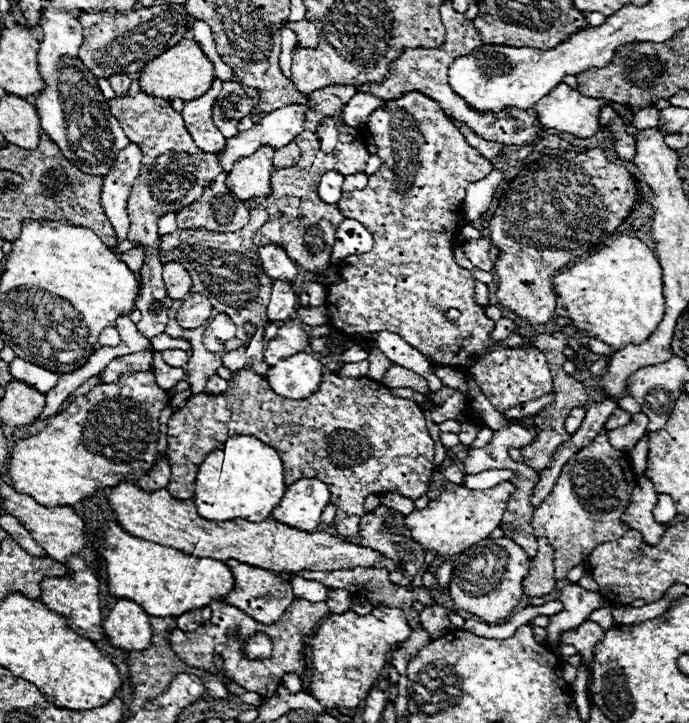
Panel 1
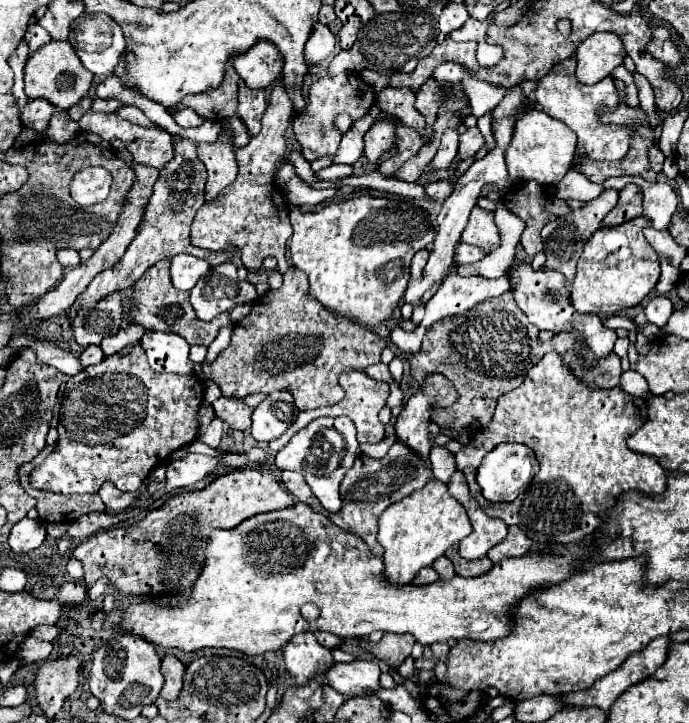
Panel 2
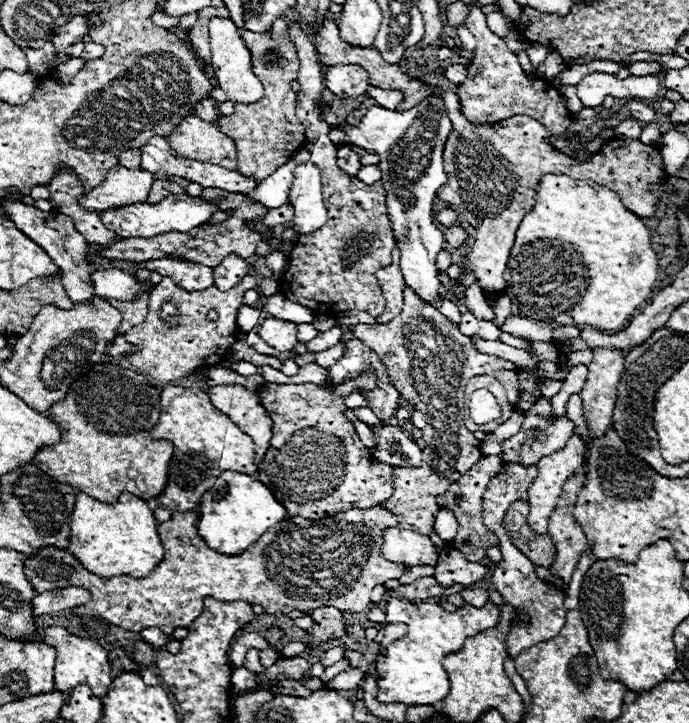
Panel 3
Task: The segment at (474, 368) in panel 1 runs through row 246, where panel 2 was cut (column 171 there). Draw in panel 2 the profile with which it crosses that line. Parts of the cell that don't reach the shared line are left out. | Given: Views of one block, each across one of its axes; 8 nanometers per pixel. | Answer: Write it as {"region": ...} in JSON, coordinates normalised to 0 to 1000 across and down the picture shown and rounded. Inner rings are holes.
{"region":[[[203,476],[180,492],[157,492],[139,506],[102,520],[93,537],[84,581],[84,611],[78,625],[44,653],[44,672],[84,683],[136,683],[151,667],[163,667],[177,680],[197,680],[226,645],[238,642],[258,620],[287,606],[287,564],[296,556],[296,528],[287,520],[258,520],[224,515],[215,506]]]}

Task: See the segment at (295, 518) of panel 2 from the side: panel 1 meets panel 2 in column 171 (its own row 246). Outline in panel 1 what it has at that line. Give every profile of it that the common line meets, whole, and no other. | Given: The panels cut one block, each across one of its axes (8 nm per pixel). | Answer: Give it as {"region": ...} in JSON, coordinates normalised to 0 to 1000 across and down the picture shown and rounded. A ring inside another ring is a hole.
{"region":[[[897,326],[888,340],[833,365],[824,376],[804,382],[801,390],[842,462],[871,467],[891,484],[940,470],[964,440],[961,368],[955,354],[923,326]]]}

